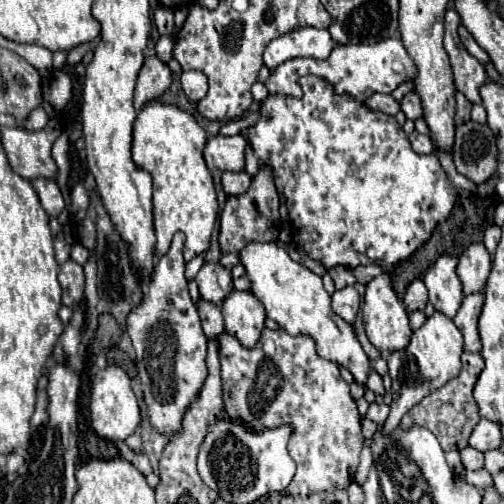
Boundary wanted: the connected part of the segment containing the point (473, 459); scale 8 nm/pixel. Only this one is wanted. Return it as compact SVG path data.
M466 447L466 449L460 451L460 455L462 455L462 463L464 463L464 467L468 471L478 471L478 469L484 467L482 465L482 461L484 461L484 453L482 451L476 451L474 447Z

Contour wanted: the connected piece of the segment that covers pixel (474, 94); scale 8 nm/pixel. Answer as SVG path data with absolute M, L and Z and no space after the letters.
M454 9L446 11L446 31L444 31L444 49L450 57L450 65L452 65L452 73L454 73L454 85L460 93L466 95L466 99L470 103L482 103L480 99L480 85L484 85L486 81L486 71L484 65L474 59L462 45L462 41L458 39L458 25L460 25L460 17Z

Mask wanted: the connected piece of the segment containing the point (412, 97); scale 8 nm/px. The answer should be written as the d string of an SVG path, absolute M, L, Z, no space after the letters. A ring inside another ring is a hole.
M410 91L410 93L406 93L404 95L404 99L400 101L400 105L402 105L402 111L406 113L406 117L408 119L418 119L418 117L422 117L422 103L420 103L420 97L418 97L418 93L416 91Z

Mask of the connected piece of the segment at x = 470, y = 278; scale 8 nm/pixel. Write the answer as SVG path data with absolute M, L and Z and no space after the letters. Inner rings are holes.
M482 243L470 245L458 259L458 279L462 281L464 295L482 293L486 287L486 279L490 275L492 259Z

